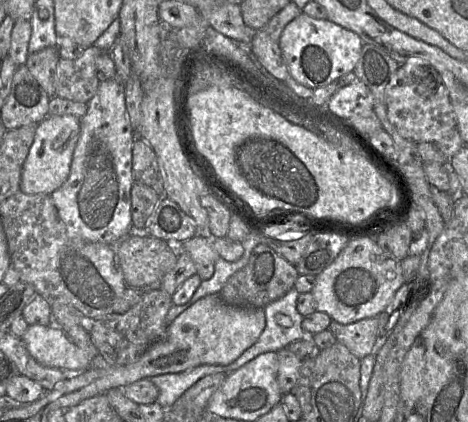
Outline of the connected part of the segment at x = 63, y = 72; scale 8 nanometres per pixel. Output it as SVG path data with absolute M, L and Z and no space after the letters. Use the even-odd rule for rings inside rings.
M93 45L76 60L61 58L57 67L55 97L88 104L100 85L96 60L103 52L109 51L102 51Z

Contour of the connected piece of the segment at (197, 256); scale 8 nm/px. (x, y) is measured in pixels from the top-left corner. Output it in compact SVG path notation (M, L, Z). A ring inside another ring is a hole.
M195 235L182 243L182 250L188 253L197 269L201 280L208 280L214 274L215 263L219 254L213 248L213 242L218 237Z

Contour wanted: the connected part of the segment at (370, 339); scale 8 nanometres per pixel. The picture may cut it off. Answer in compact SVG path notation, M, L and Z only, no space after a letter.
M365 318L357 322L343 325L331 321L328 330L358 359L373 354L377 348L378 318Z

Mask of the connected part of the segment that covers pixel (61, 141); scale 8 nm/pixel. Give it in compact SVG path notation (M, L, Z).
M73 115L47 116L36 126L34 141L21 171L20 191L28 195L51 195L70 174L73 154L80 136L81 119Z

